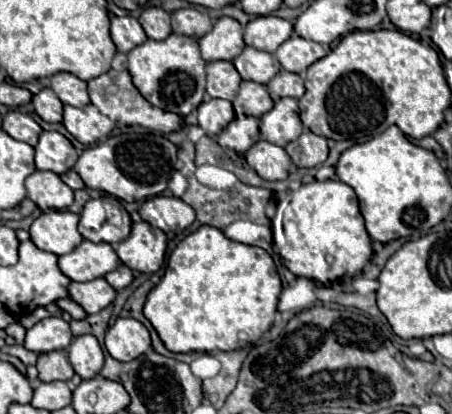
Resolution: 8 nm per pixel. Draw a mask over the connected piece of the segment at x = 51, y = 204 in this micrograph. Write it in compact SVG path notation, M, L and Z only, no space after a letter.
M35 171L25 179L27 197L41 209L67 209L73 203L73 189L51 171Z

